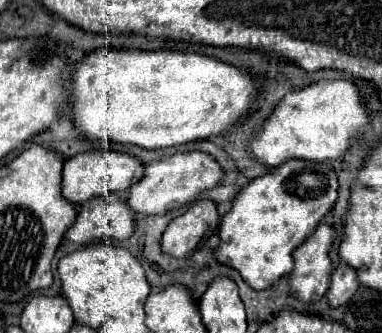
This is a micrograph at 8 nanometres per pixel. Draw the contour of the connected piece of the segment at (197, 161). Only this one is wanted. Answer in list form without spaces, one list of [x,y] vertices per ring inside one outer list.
[[[199,150],[177,152],[173,156],[167,156],[159,162],[145,166],[145,174],[137,184],[131,186],[127,202],[137,214],[165,214],[197,200],[197,196],[203,194],[205,190],[219,186],[223,178],[225,178],[225,170],[211,154]]]

